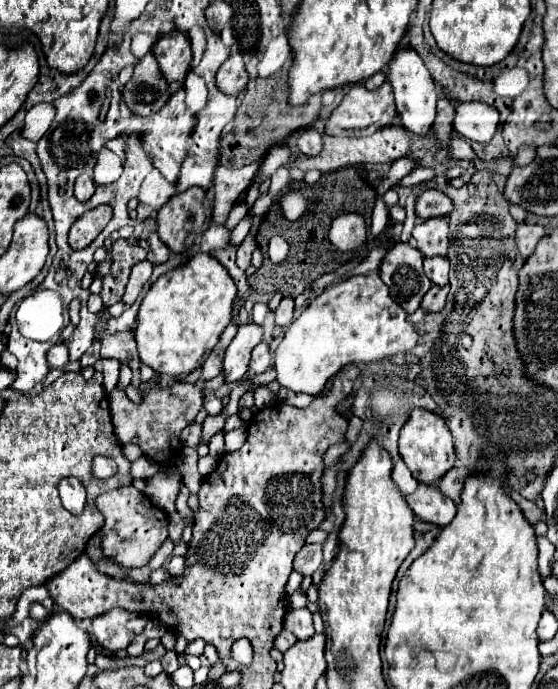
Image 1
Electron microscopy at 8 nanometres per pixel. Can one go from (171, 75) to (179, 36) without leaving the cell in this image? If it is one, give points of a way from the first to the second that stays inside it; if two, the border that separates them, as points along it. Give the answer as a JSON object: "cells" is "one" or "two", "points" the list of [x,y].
{"cells":"one","points":[[168,70]]}

